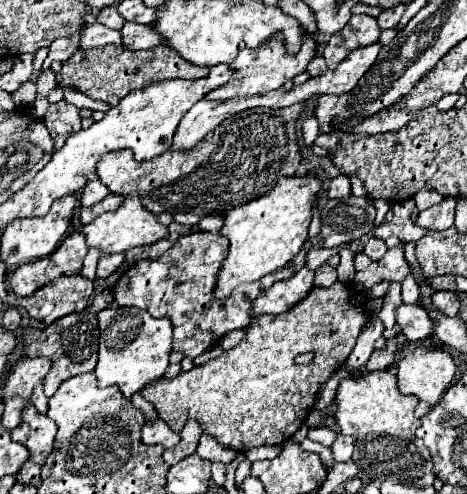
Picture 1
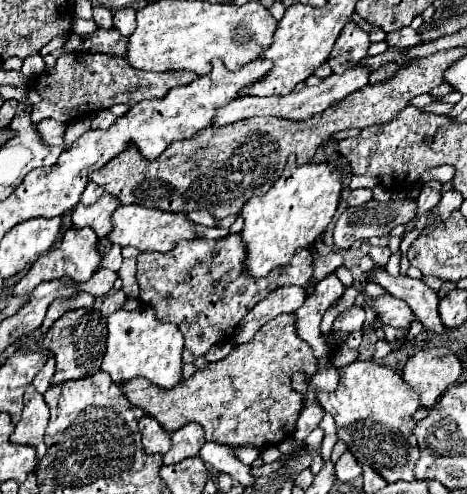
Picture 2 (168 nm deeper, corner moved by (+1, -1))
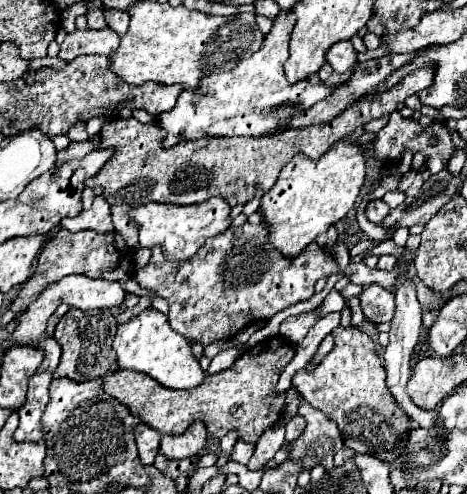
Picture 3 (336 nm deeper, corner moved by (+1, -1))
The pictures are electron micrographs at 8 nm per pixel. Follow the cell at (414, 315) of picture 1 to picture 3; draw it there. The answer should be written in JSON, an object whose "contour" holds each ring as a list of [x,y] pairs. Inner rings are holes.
{"contour":[[[378,285],[364,287],[364,291],[360,295],[360,305],[362,305],[366,319],[370,319],[372,323],[390,321],[394,317],[394,311],[396,311],[394,295]]]}

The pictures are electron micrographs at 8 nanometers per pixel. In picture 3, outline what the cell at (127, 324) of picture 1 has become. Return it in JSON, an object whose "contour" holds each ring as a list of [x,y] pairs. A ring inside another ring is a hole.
{"contour":[[[144,309],[140,315],[120,323],[112,347],[118,357],[118,369],[146,373],[170,389],[192,389],[198,387],[206,377],[200,369],[200,363],[194,359],[188,341],[182,339],[182,335],[178,335],[178,331],[168,325],[166,315],[156,309]]]}

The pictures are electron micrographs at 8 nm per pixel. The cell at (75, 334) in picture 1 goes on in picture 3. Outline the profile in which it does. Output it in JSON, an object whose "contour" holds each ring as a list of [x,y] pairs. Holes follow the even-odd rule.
{"contour":[[[70,309],[60,323],[56,325],[54,339],[62,347],[62,359],[58,369],[52,377],[68,377],[74,381],[90,381],[96,377],[104,377],[108,371],[114,371],[114,351],[112,339],[116,331],[116,319],[108,309],[94,309],[94,311],[80,311]]]}

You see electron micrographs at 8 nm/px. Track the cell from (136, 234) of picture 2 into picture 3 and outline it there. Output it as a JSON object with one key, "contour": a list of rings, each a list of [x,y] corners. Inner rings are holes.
{"contour":[[[210,199],[200,205],[190,205],[190,207],[178,207],[178,205],[160,205],[160,203],[148,203],[136,209],[130,209],[128,215],[132,221],[138,223],[138,235],[140,235],[140,247],[152,249],[152,247],[162,247],[162,253],[170,261],[184,261],[194,255],[206,239],[216,237],[224,233],[230,225],[228,219],[230,207],[226,205],[224,199]]]}

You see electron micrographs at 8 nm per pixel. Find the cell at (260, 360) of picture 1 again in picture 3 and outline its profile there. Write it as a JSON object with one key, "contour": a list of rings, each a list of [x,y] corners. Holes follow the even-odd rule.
{"contour":[[[276,335],[276,337],[268,337],[264,339],[262,343],[254,345],[250,351],[244,351],[232,367],[220,371],[220,373],[214,373],[214,375],[208,375],[204,379],[202,385],[194,387],[194,389],[186,389],[186,391],[174,391],[174,389],[166,389],[164,385],[160,385],[158,381],[142,375],[142,373],[136,373],[136,371],[114,371],[112,375],[106,375],[104,377],[104,391],[112,397],[116,397],[118,401],[122,401],[124,405],[130,407],[130,411],[134,411],[134,415],[140,417],[142,423],[158,429],[160,433],[168,433],[168,435],[178,435],[182,431],[188,429],[190,423],[194,421],[202,421],[210,433],[212,439],[222,439],[224,435],[232,433],[232,431],[238,431],[238,439],[244,441],[244,443],[256,443],[258,437],[274,427],[276,423],[282,421],[282,415],[284,415],[284,405],[286,405],[286,393],[278,393],[276,391],[276,383],[278,383],[278,377],[282,373],[282,369],[292,361],[296,349],[292,347],[290,341],[286,341],[282,335]]]}

